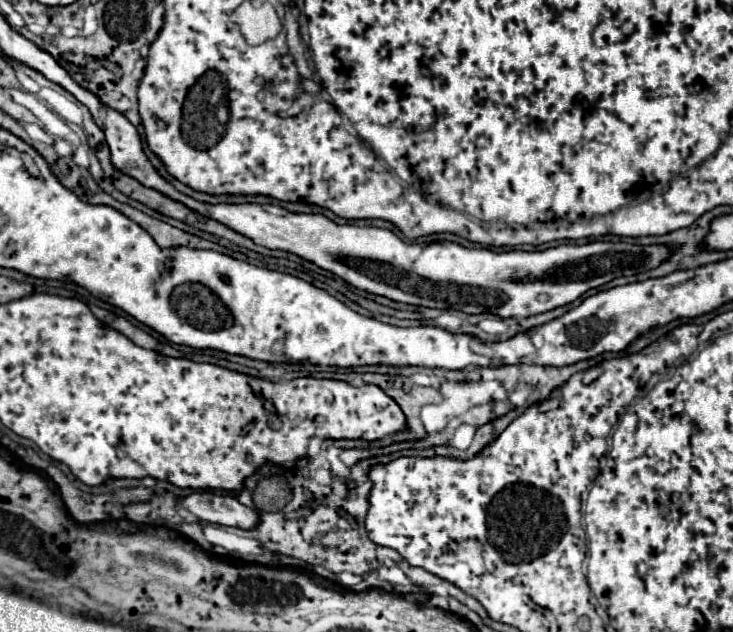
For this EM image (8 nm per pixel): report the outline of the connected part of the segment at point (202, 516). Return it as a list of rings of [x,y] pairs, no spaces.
[[[195,492],[183,498],[181,506],[203,522],[235,526],[241,530],[251,530],[261,522],[257,510],[239,504],[231,496],[215,496],[213,492]]]

